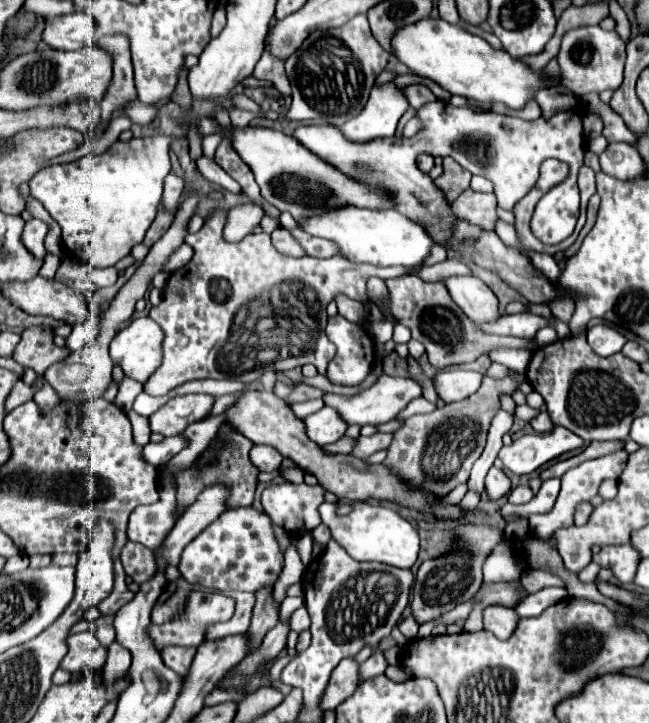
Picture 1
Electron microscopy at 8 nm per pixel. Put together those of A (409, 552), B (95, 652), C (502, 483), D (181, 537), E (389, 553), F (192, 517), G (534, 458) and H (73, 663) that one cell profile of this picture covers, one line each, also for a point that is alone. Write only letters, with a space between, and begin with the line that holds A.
A E
B H
C
D F
G

